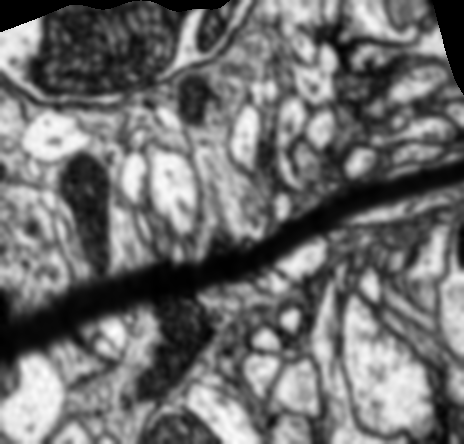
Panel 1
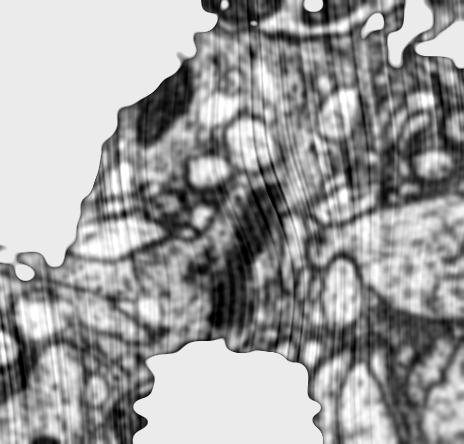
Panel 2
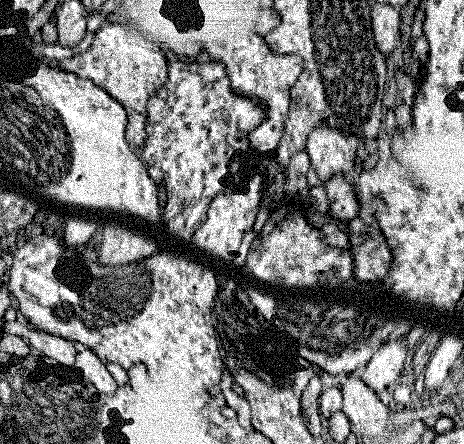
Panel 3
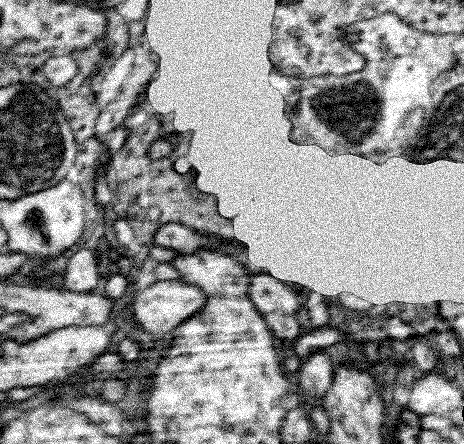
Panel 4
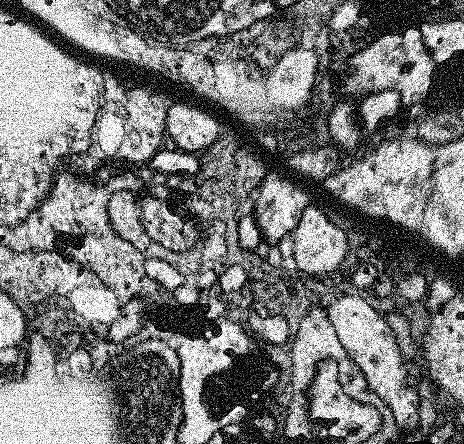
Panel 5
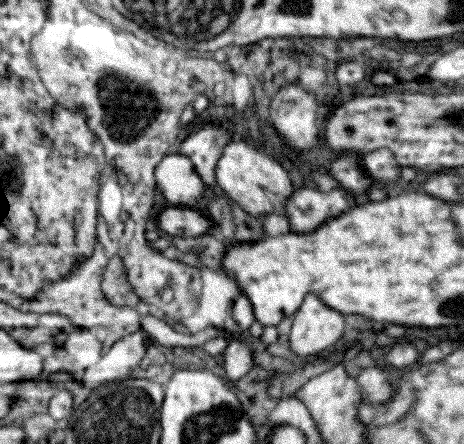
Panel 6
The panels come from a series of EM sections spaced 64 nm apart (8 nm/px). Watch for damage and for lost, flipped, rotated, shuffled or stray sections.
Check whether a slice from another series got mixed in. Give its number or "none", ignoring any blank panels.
3

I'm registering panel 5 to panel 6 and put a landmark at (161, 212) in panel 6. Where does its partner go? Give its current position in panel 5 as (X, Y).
(166, 156)

